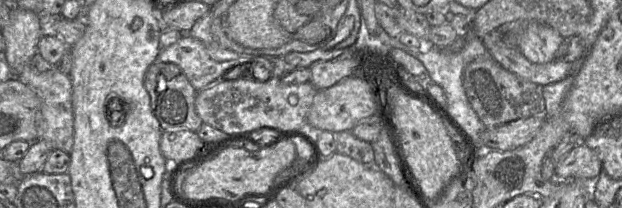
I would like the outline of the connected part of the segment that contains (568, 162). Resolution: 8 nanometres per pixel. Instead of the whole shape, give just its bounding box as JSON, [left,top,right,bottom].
[555,143,602,181]

